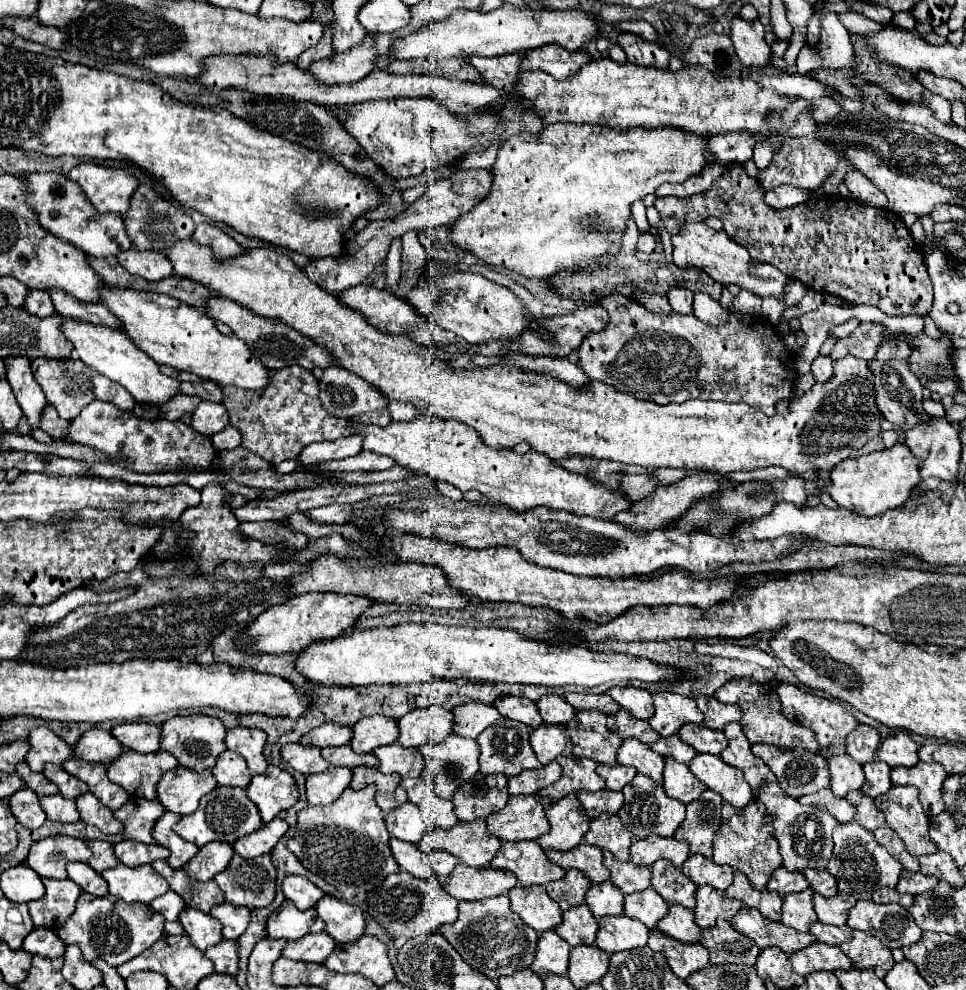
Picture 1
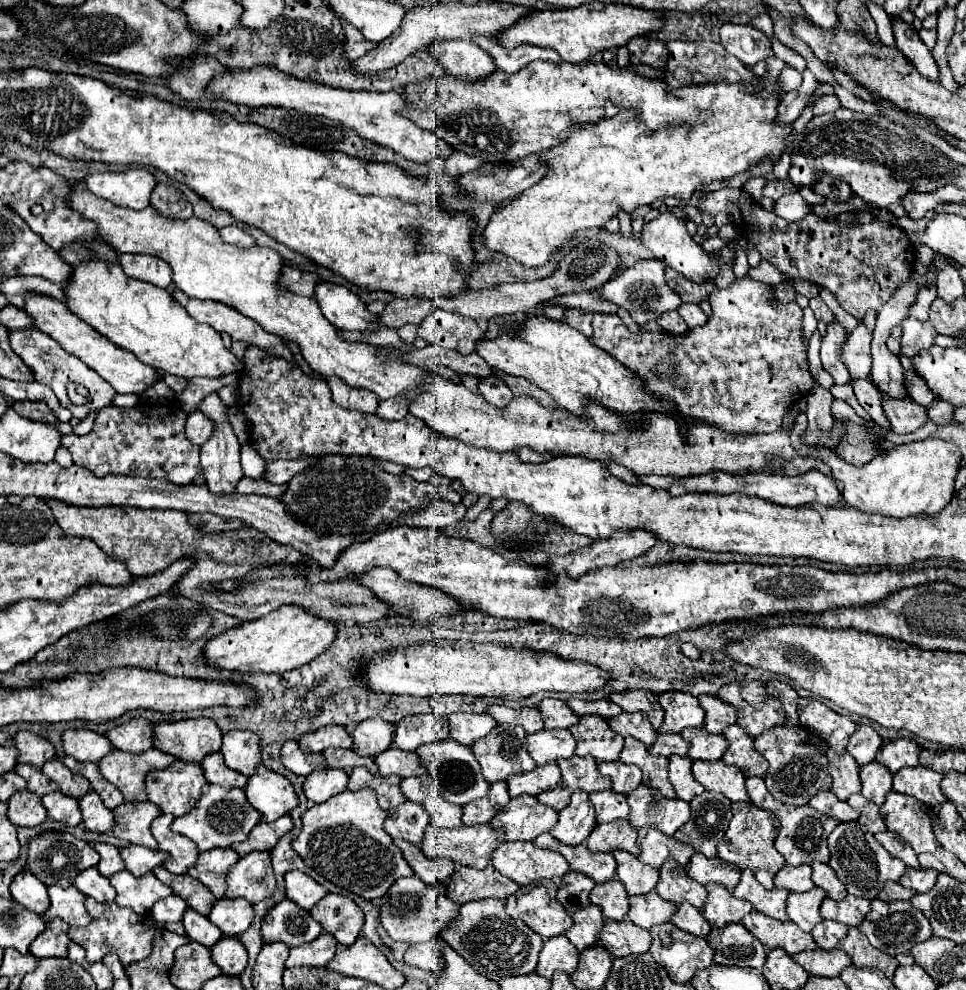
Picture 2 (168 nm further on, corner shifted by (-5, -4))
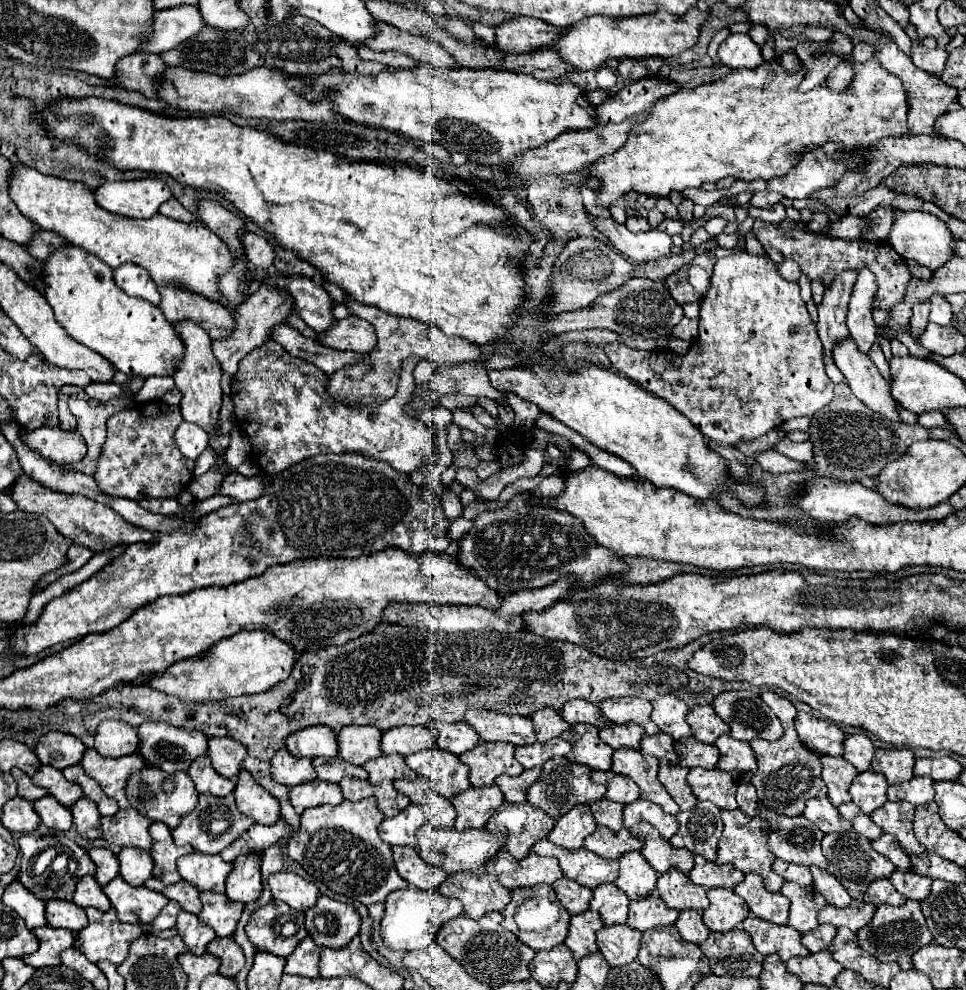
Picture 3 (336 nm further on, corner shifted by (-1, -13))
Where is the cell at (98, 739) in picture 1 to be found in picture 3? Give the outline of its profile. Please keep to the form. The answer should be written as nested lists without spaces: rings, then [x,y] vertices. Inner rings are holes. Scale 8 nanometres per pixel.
[[[50,731],[40,737],[38,745],[34,747],[36,757],[40,759],[42,765],[52,765],[56,769],[66,769],[70,765],[78,765],[86,747],[82,745],[80,739],[60,733],[60,731]]]

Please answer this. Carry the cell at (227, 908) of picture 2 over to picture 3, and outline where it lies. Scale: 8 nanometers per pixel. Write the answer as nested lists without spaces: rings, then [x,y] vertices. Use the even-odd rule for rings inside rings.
[[[202,891],[200,901],[202,901],[202,911],[198,913],[200,921],[210,925],[218,937],[230,937],[236,929],[244,905],[226,899],[224,893],[214,891]]]

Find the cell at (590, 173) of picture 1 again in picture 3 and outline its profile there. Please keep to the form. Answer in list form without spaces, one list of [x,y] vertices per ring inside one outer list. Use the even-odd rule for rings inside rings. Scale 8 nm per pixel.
[[[838,55],[840,61],[846,61],[854,69],[852,81],[840,91],[832,91],[826,81],[810,91],[798,91],[800,81],[804,79],[804,67],[790,73],[776,61],[764,61],[756,69],[738,69],[720,77],[714,83],[700,85],[696,89],[682,89],[674,95],[662,97],[654,107],[646,123],[640,123],[632,129],[626,145],[614,155],[606,155],[588,167],[588,177],[596,175],[602,181],[602,187],[596,189],[598,203],[608,207],[612,201],[626,197],[626,193],[638,191],[646,195],[668,197],[672,189],[682,191],[686,187],[700,187],[702,183],[716,183],[724,177],[736,179],[774,179],[788,173],[810,145],[822,147],[832,141],[842,143],[842,149],[852,151],[860,147],[872,147],[880,137],[888,135],[908,135],[906,113],[908,101],[902,81],[890,75],[878,57],[872,57],[864,63],[852,59],[852,55]]]

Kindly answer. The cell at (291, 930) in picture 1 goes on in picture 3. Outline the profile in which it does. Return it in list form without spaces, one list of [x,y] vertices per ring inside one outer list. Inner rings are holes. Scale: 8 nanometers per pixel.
[[[276,899],[256,909],[244,929],[258,951],[270,951],[282,957],[288,957],[308,935],[304,929],[304,913],[294,911]]]

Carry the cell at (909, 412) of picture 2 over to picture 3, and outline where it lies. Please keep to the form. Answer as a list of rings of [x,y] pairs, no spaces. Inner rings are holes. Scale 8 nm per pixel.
[[[846,337],[842,343],[838,343],[838,347],[834,347],[832,359],[846,377],[846,383],[850,385],[852,393],[862,403],[866,403],[866,407],[892,421],[900,419],[896,413],[898,403],[890,397],[888,381],[880,375],[872,359],[866,353],[858,351],[854,339]]]

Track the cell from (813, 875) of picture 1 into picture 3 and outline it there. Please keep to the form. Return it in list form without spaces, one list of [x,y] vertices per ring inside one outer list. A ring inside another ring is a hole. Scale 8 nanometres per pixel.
[[[810,867],[810,871],[814,875],[814,887],[830,905],[834,907],[850,905],[852,897],[848,895],[848,891],[842,887],[842,883],[834,875],[830,875],[826,869],[820,869],[820,867]]]

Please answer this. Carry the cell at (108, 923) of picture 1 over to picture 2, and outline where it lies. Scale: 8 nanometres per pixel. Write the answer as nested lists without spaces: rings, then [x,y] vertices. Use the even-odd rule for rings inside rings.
[[[86,898],[86,908],[92,916],[90,924],[84,928],[70,928],[68,936],[72,942],[80,944],[86,950],[86,958],[90,962],[100,962],[106,954],[114,952],[118,954],[122,966],[130,966],[132,962],[140,962],[152,952],[152,940],[158,930],[158,922],[154,922],[150,914],[140,916],[140,914],[134,914],[134,910],[120,908],[116,902],[102,904],[102,902],[96,902],[94,898]]]

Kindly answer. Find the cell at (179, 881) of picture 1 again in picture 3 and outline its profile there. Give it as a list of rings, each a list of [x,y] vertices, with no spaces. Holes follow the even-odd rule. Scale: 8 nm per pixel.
[[[150,877],[146,883],[144,883],[148,889],[154,889],[162,895],[166,895],[168,899],[174,899],[180,903],[180,907],[188,913],[198,913],[200,911],[200,899],[198,899],[198,889],[192,885],[192,883],[186,883],[186,881],[178,881],[174,885],[166,885],[162,883],[160,879],[156,877]]]

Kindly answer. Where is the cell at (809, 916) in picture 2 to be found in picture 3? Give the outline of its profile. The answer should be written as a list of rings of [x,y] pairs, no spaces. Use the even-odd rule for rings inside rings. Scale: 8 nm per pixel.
[[[784,883],[782,895],[790,899],[790,925],[798,933],[808,933],[818,927],[818,911],[826,905],[826,899],[816,891],[814,885],[802,887],[798,883]]]

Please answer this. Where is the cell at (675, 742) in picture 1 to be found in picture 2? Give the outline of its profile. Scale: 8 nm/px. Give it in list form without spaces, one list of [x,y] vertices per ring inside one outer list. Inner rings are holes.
[[[660,734],[654,746],[650,748],[650,752],[656,756],[666,756],[666,758],[672,754],[688,756],[688,748],[690,744],[684,738],[680,738],[680,734]]]

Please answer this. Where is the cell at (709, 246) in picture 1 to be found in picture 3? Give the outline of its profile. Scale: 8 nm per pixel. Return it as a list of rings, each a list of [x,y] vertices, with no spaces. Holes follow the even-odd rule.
[[[590,215],[590,219],[594,221],[596,229],[604,233],[606,239],[614,245],[614,249],[628,261],[648,263],[662,255],[668,255],[668,249],[672,249],[670,235],[658,229],[650,229],[646,233],[632,233],[626,229],[626,225],[616,223],[612,217],[598,219]]]

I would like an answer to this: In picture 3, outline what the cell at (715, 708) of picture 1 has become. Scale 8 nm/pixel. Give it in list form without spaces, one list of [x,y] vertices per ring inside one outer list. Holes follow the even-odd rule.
[[[696,705],[688,711],[688,725],[692,727],[692,733],[698,741],[714,743],[720,735],[728,733],[728,723],[724,723],[712,705]]]

